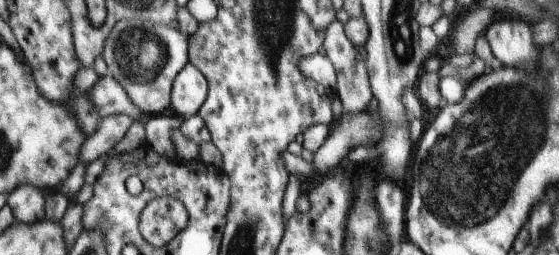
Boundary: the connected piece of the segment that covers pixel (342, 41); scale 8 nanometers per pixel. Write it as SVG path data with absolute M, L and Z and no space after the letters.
M337 20L331 22L325 30L325 35L322 41L323 50L325 50L326 58L329 60L336 76L337 96L339 97L339 104L341 106L341 113L345 114L359 114L366 110L366 107L372 98L367 82L367 72L365 70L364 61L359 56L357 48L349 43L343 32L343 25Z

